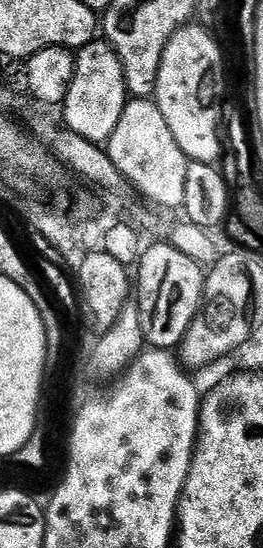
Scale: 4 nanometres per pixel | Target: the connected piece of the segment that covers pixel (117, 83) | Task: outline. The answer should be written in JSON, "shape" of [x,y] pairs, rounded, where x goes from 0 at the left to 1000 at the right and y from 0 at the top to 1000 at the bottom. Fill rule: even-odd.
{"shape":[[[361,71],[293,91],[274,159],[259,159],[259,173],[228,199],[251,212],[247,234],[361,261],[414,259],[426,239],[441,239],[441,224],[456,224],[456,210],[471,210],[483,182],[464,117],[418,77]]]}

